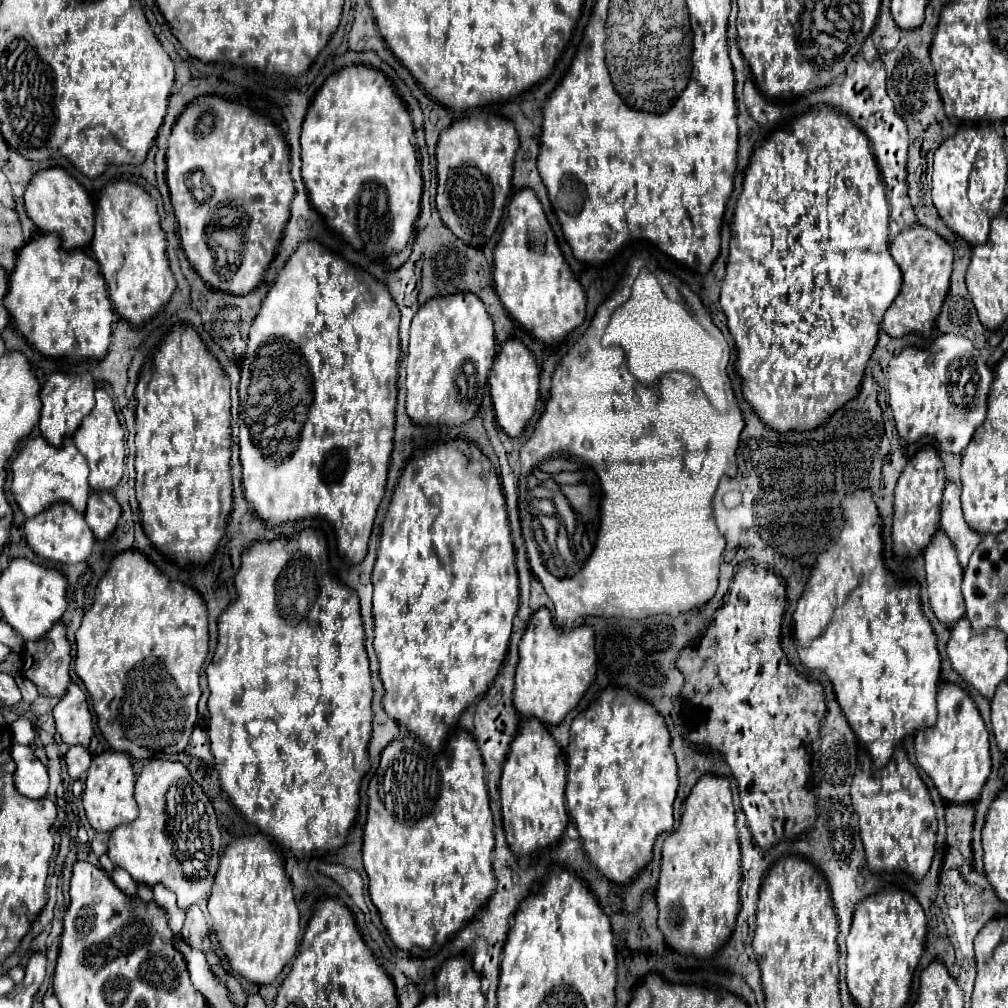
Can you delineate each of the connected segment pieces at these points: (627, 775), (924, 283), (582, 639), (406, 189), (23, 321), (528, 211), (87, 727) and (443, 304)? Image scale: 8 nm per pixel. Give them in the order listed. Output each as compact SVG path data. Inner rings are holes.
M606 688L598 700L594 704L590 704L584 712L580 712L570 726L570 744L568 744L568 784L566 784L566 806L568 806L568 814L574 820L580 838L584 840L584 848L586 854L590 856L592 864L612 882L616 884L628 884L650 860L652 860L652 846L656 842L656 838L662 832L670 832L672 830L672 804L676 798L676 790L678 790L678 776L676 776L676 760L674 760L674 752L670 748L670 732L668 726L662 718L662 714L652 706L652 702L640 698L638 694L632 694L628 688Z
M912 226L908 230L902 230L890 242L890 254L898 264L898 268L902 270L902 290L886 310L882 328L892 338L900 338L910 332L922 332L928 336L932 332L936 316L940 314L942 302L950 286L950 274L954 262L952 248L934 230L926 226Z
M538 608L518 646L520 662L516 666L514 702L522 716L540 718L544 724L560 724L564 716L580 702L584 690L596 676L596 648L594 630L590 626L578 626L570 630L570 636L560 636L552 626L548 608Z
M346 66L342 70L338 70L336 74L328 76L328 80L322 84L322 88L316 92L314 100L308 106L306 118L302 122L302 134L300 134L300 146L302 146L302 178L310 196L312 206L326 218L326 222L338 230L346 242L350 242L354 248L364 250L370 258L384 258L392 252L400 252L414 228L414 220L420 212L420 198L422 198L422 172L418 168L418 146L416 146L416 136L414 136L414 124L412 124L412 116L406 108L406 104L402 102L402 98L396 94L394 86L388 82L388 78L372 68L372 66Z
M56 232L38 234L18 254L6 294L16 330L50 358L104 358L110 346L114 310L98 262L84 250L64 250Z
M520 188L508 204L508 216L502 224L502 236L494 248L492 276L494 276L496 292L500 294L500 300L504 302L504 308L508 310L508 314L512 314L512 318L518 324L522 324L530 334L534 334L538 340L544 340L546 344L558 344L566 338L568 332L572 332L584 322L584 316L586 316L584 290L580 282L574 278L570 266L566 264L556 244L556 236L540 206L540 200L530 188Z
M70 684L66 694L60 698L60 702L52 710L56 730L62 736L62 740L70 746L74 744L90 744L92 738L92 714L88 710L88 702L84 692L78 688L78 684Z
M472 292L428 300L412 320L406 360L406 410L416 424L460 426L474 418L496 358L496 336L490 314Z

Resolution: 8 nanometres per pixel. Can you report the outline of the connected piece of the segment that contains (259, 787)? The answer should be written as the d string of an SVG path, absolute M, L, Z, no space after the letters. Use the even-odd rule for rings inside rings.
M306 528L290 538L280 536L272 542L254 542L240 556L240 570L236 578L236 596L232 604L224 610L218 622L218 644L214 658L208 666L208 732L210 732L210 748L216 758L216 768L220 774L222 790L230 796L232 804L254 822L262 834L272 836L282 848L292 850L294 854L304 854L310 850L334 850L346 842L346 834L356 820L358 810L358 790L362 776L368 770L368 740L372 732L372 678L368 668L368 658L364 650L364 628L360 618L360 604L354 590L348 590L340 580L330 574L328 562L328 546L326 538L314 530Z

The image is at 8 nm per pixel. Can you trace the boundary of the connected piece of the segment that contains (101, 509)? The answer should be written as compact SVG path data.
M92 490L84 516L86 516L86 522L88 522L90 530L94 532L94 536L98 540L104 540L114 532L114 528L118 524L120 506L112 492Z

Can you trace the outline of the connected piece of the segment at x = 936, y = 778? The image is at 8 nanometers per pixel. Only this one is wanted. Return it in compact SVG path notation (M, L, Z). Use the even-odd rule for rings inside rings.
M950 682L938 684L938 720L934 726L918 730L914 744L920 768L932 778L946 802L962 804L980 796L980 790L990 774L990 744L978 706L966 690Z

